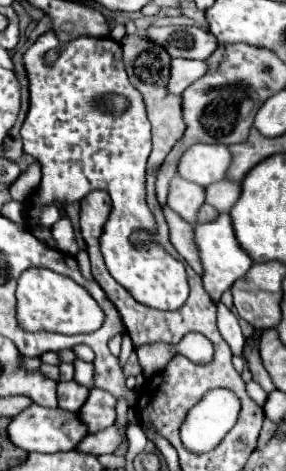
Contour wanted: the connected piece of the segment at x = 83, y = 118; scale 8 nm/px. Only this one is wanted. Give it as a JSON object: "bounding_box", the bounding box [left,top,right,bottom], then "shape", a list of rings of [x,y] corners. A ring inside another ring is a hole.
{"bounding_box":[21,32,189,310],"shape":[[[47,32],[27,50],[23,62],[31,82],[31,106],[21,128],[23,152],[41,162],[43,174],[39,188],[31,194],[25,208],[29,234],[54,248],[51,232],[39,222],[41,208],[79,202],[93,190],[105,190],[113,200],[111,232],[103,234],[101,246],[109,274],[129,290],[139,304],[155,310],[181,308],[189,296],[185,266],[155,240],[141,244],[141,248],[129,240],[135,230],[155,234],[157,224],[145,202],[145,164],[151,152],[151,124],[141,94],[131,86],[125,74],[119,42],[79,36],[63,46],[55,32]],[[55,48],[59,56],[53,64],[47,64],[45,56]],[[109,94],[119,94],[129,100],[123,114],[113,114],[101,106],[101,100]]]}

